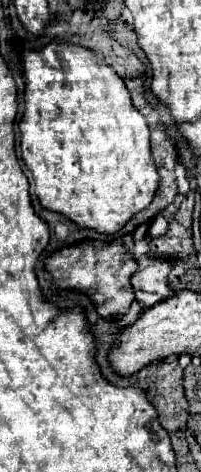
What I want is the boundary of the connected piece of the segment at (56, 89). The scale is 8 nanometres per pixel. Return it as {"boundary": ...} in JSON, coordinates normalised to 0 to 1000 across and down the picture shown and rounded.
{"boundary":[[[284,87],[274,91],[234,91],[214,104],[124,104],[114,108],[114,150],[124,150],[124,197],[114,197],[114,214],[124,214],[124,235],[114,248],[95,256],[95,278],[104,278],[104,333],[134,350],[134,358],[164,367],[174,379],[174,409],[204,426],[214,439],[284,447],[303,456],[323,456],[333,464],[373,468],[393,481],[453,481],[493,494],[582,494],[672,451],[692,451],[701,443],[721,443],[791,392],[791,371],[771,358],[771,345],[751,337],[751,282],[741,282],[741,265],[721,256],[721,248],[662,227],[652,214],[652,197],[622,184],[622,172],[592,167],[592,159],[552,146],[552,138],[522,133],[522,121],[463,104],[403,100],[403,95],[363,95],[333,87]]]}

